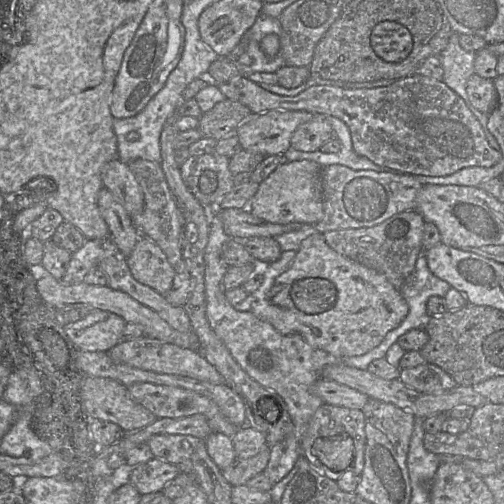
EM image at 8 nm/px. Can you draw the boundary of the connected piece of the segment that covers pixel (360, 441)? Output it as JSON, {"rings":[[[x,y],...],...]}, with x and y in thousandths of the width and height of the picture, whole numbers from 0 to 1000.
{"rings":[[[641,802],[615,831],[597,865],[599,903],[619,929],[637,944],[645,944],[641,923],[621,901],[619,885],[631,869],[651,869],[688,861],[702,881],[702,909],[687,931],[714,946],[724,921],[724,827],[716,813]]]}

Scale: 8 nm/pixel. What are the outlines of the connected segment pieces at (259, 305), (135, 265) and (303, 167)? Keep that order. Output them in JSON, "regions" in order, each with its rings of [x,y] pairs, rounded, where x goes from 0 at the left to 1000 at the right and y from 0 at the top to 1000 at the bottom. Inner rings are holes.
{"regions":[[[[629,458],[599,478],[573,532],[546,552],[538,571],[518,591],[502,599],[498,619],[558,663],[593,665],[615,687],[683,712],[746,690],[806,631],[812,607],[794,575],[760,544],[673,504],[649,484],[643,462]]],[[[280,468],[250,520],[264,550],[278,562],[327,585],[341,569],[351,538],[323,496],[302,476]]],[[[617,317],[573,319],[556,327],[514,365],[492,417],[508,431],[548,444],[627,446],[643,429],[637,331]]]]}

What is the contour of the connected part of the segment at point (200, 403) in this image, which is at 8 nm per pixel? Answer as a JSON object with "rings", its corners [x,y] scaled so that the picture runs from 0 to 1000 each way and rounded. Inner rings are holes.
{"rings":[[[294,758],[266,760],[252,772],[258,786],[304,819],[310,829],[353,831],[399,821],[411,829],[421,859],[440,859],[460,867],[472,853],[468,845],[444,827],[433,806],[419,792],[389,778],[357,768],[310,764]]]}

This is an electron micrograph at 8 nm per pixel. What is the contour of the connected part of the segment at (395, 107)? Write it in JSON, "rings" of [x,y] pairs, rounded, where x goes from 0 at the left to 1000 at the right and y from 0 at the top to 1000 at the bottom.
{"rings":[[[825,143],[782,159],[770,171],[720,177],[687,177],[657,171],[615,169],[585,190],[558,190],[526,179],[486,149],[433,167],[450,196],[490,210],[500,224],[544,218],[593,218],[623,228],[659,228],[692,254],[702,300],[772,339],[839,349],[887,349],[925,331],[974,331],[998,312],[976,294],[958,254],[921,198],[877,159],[865,159]]]}

